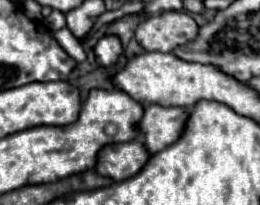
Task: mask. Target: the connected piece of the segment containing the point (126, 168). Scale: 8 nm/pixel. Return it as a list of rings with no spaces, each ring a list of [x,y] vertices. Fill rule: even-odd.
[[[132,139],[130,143],[112,143],[100,149],[96,171],[112,181],[122,181],[136,175],[148,157],[146,147],[138,139]]]

